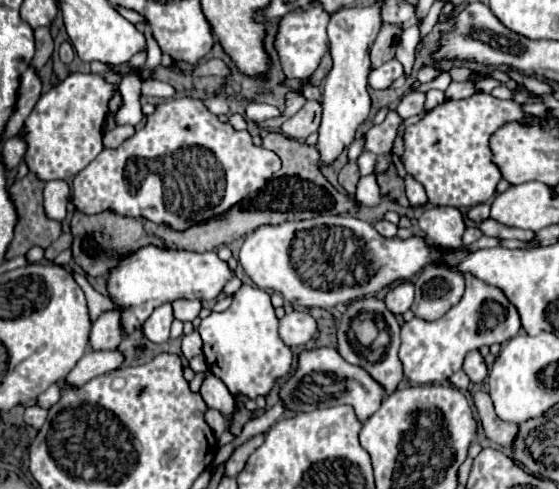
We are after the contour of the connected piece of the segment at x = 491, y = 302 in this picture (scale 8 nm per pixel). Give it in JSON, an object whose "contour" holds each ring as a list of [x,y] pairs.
{"contour":[[[465,275],[465,293],[461,301],[443,317],[435,321],[413,317],[401,327],[399,359],[403,363],[403,373],[413,385],[445,383],[455,371],[461,369],[467,351],[479,349],[481,345],[509,341],[519,333],[519,329],[519,313],[513,303],[509,303],[505,293],[499,287],[481,283],[481,279],[473,279],[473,275]]]}

